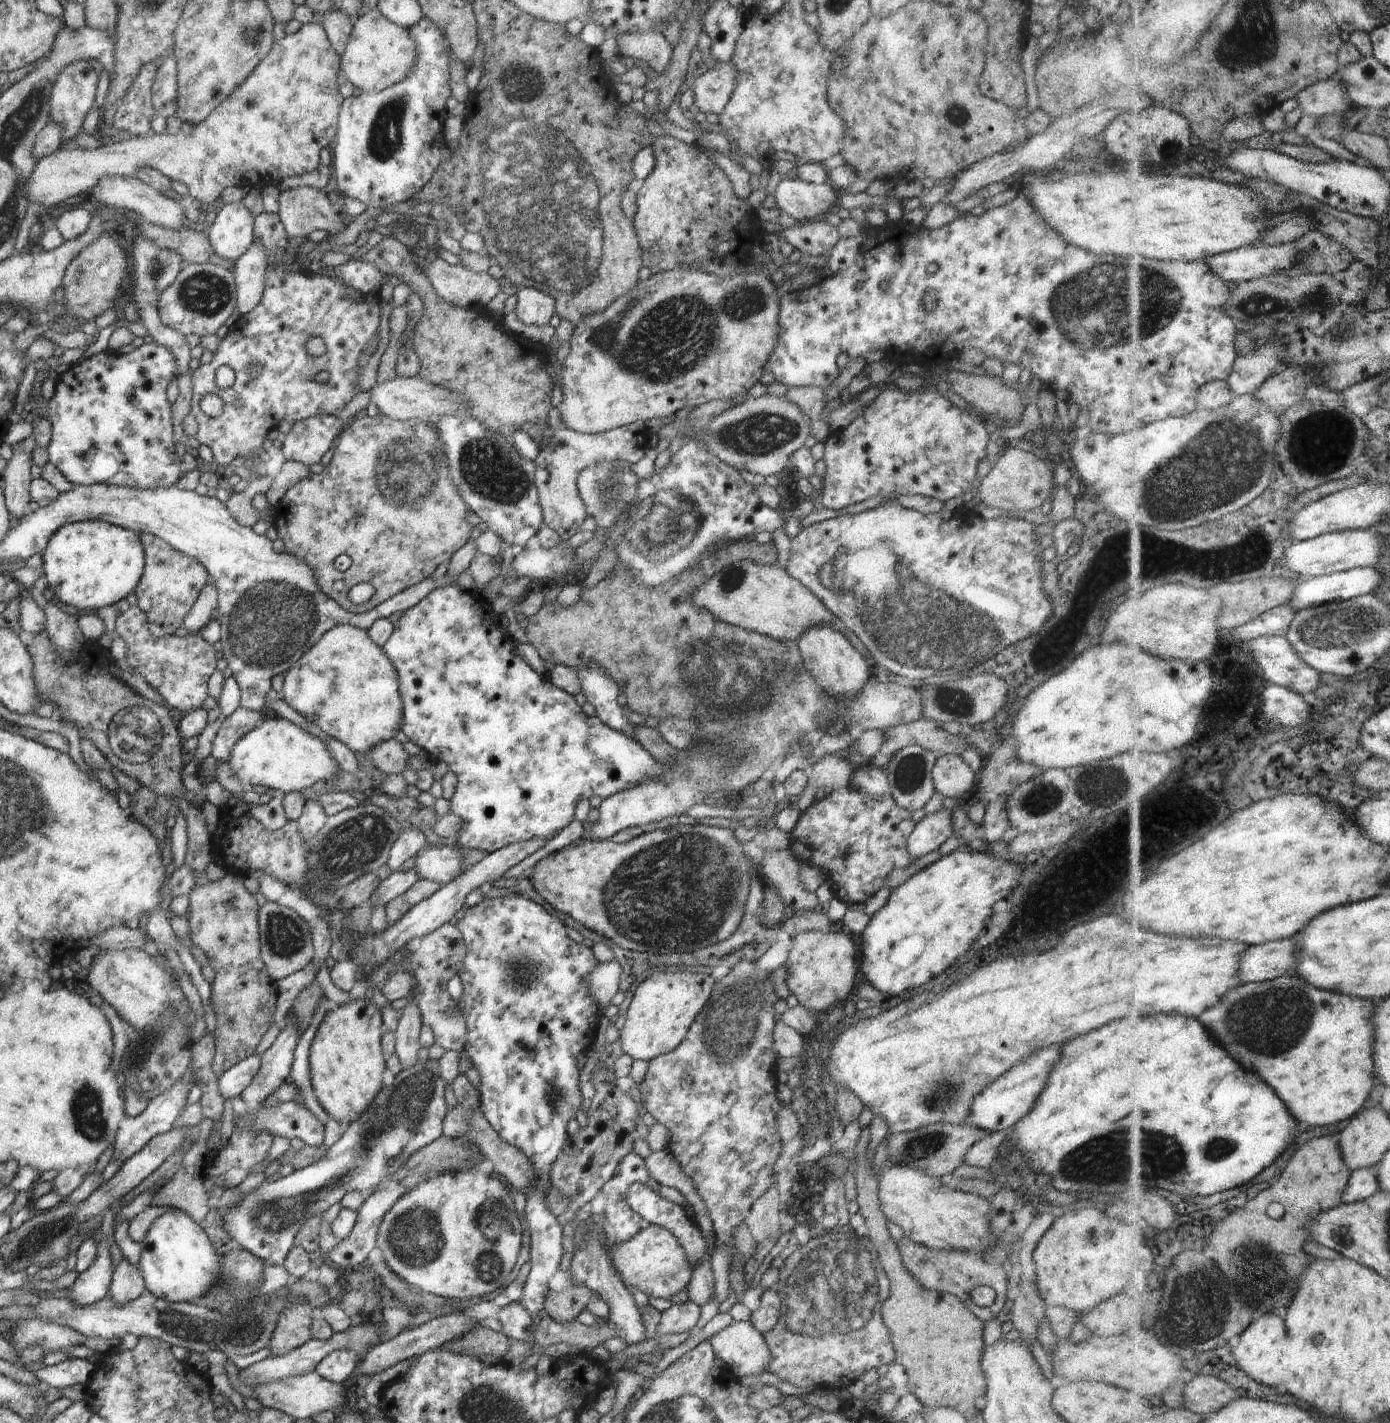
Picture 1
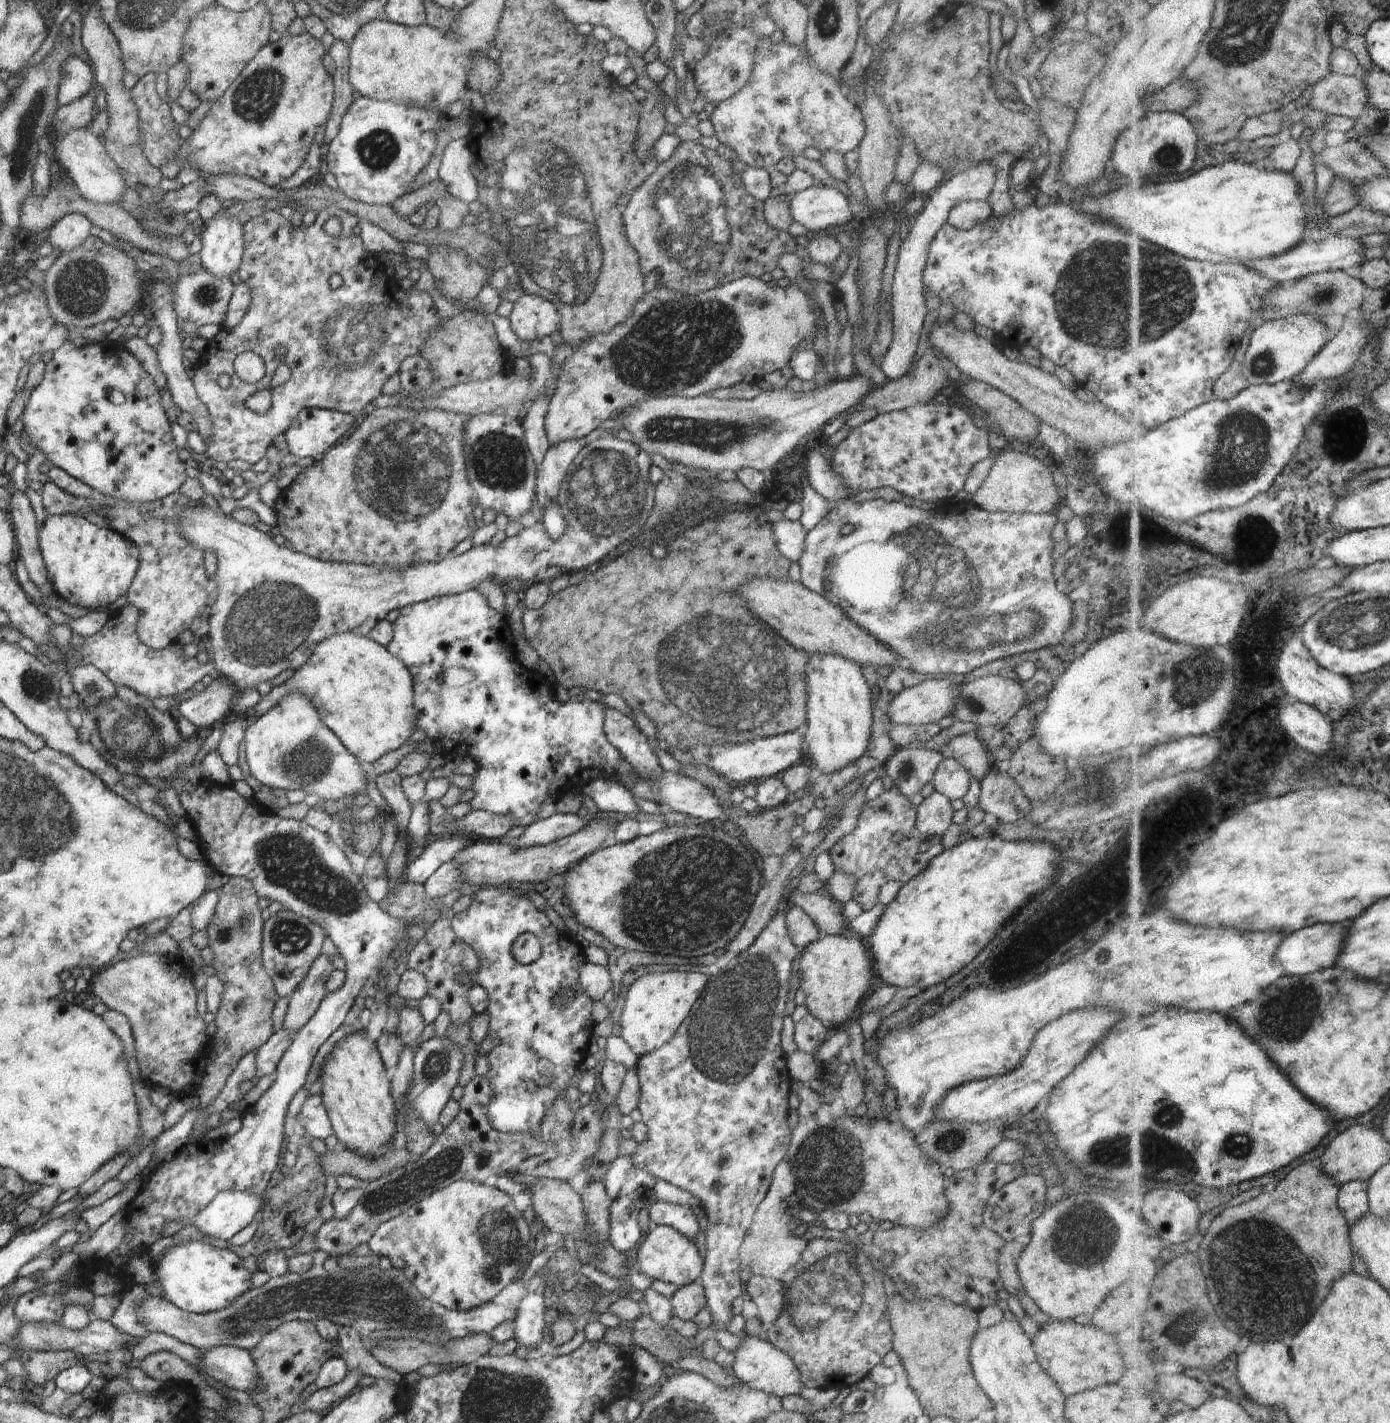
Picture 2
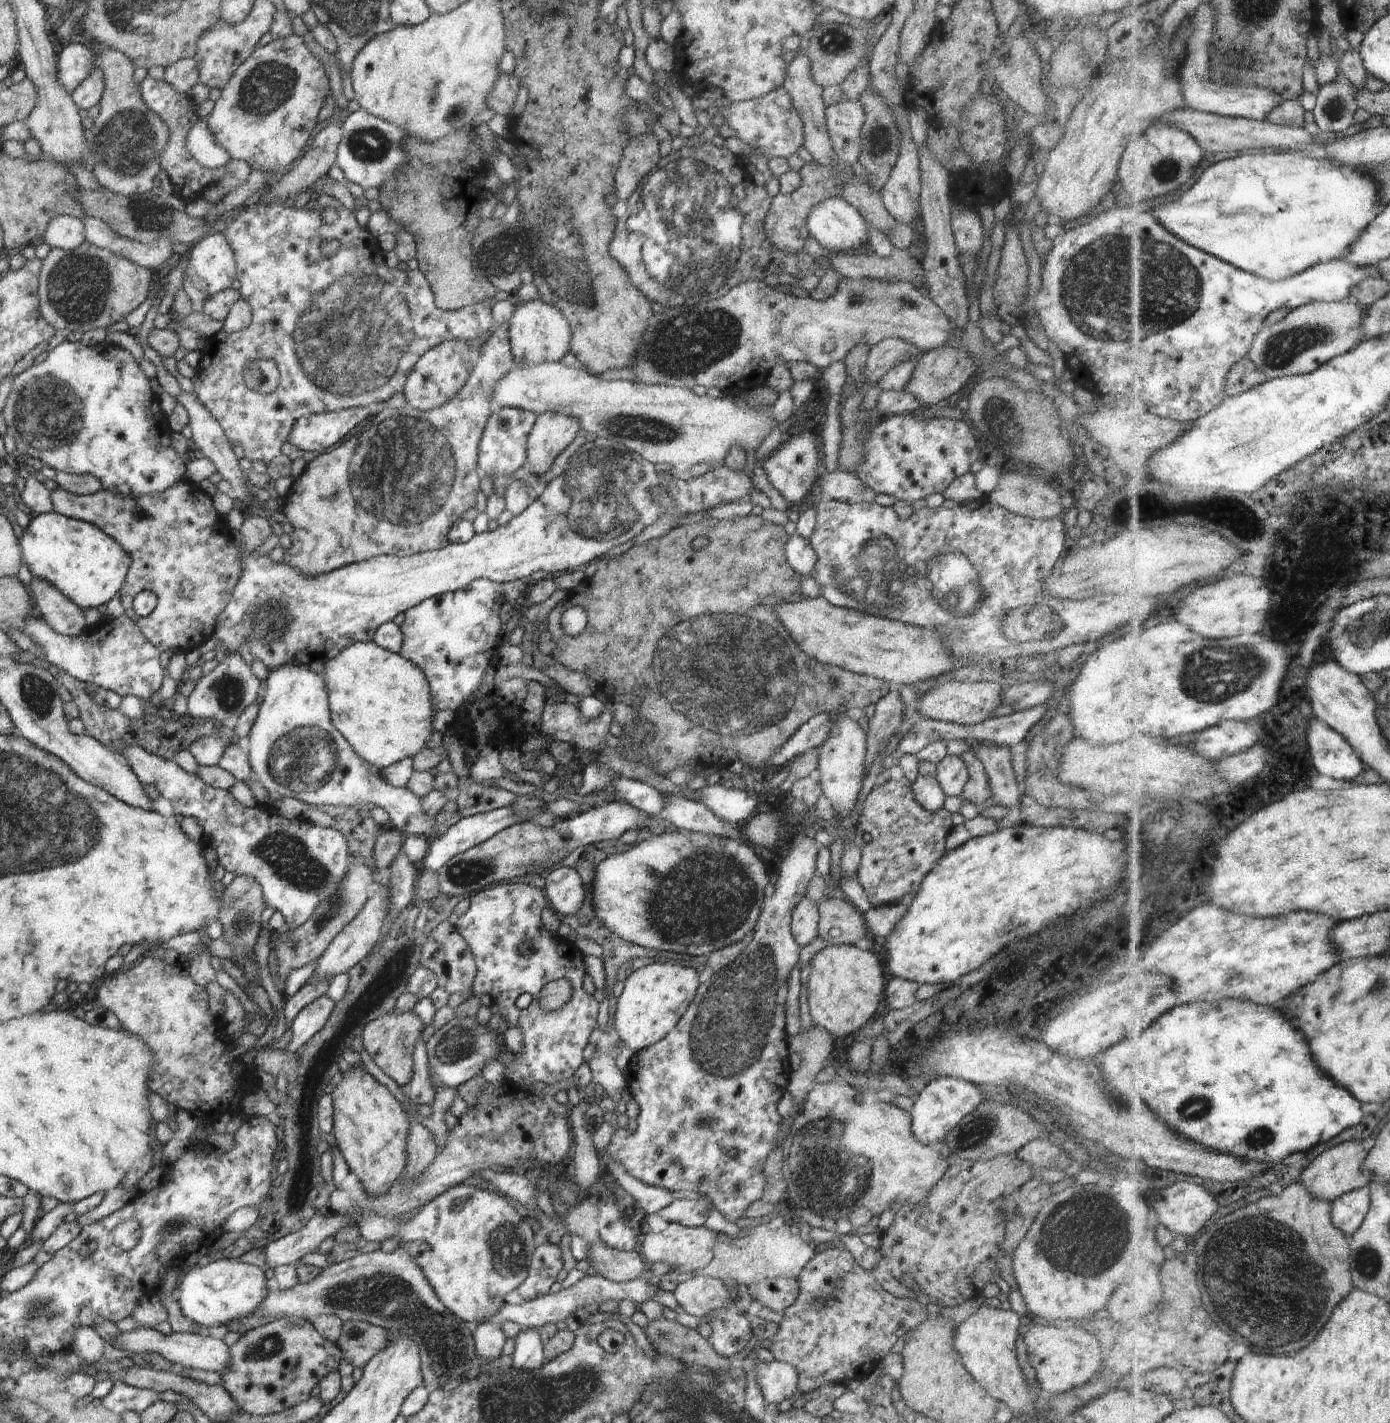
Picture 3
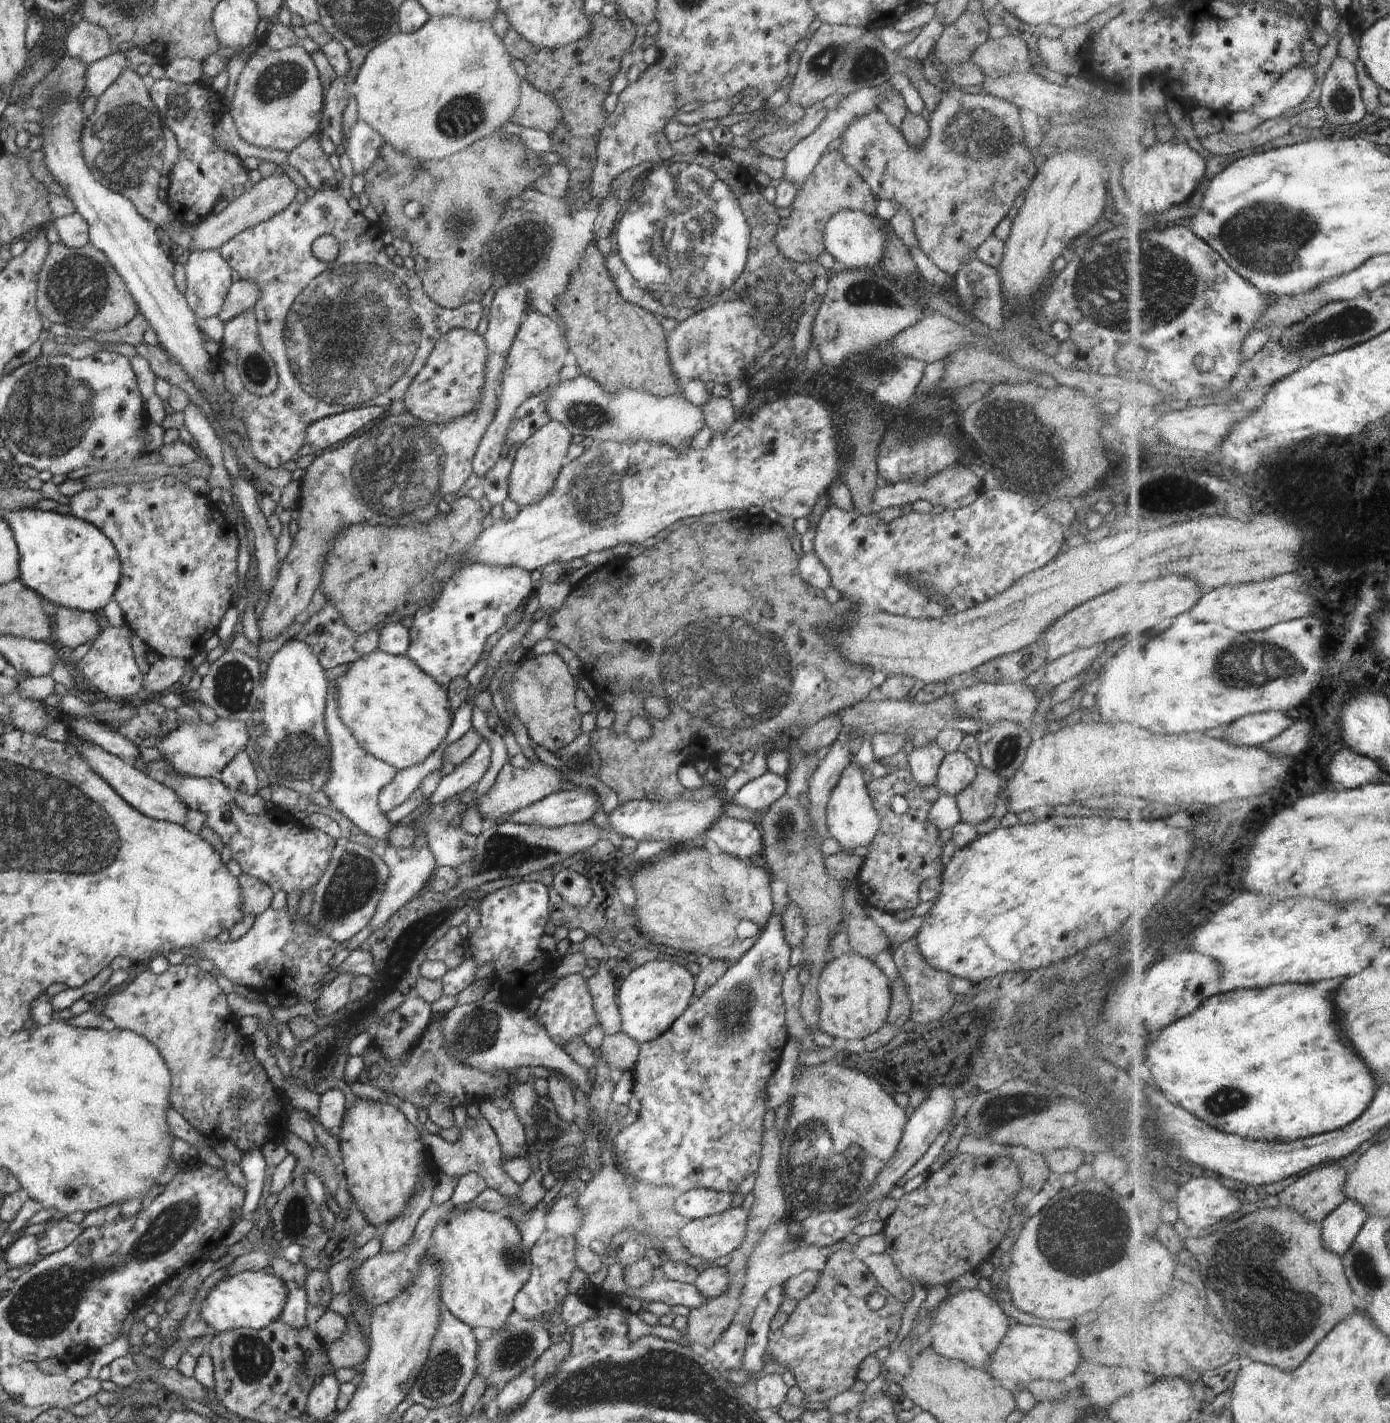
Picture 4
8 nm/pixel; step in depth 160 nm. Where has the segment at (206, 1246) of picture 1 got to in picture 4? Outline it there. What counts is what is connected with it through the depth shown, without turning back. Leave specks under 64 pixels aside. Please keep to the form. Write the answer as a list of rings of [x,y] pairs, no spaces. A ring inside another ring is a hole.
[[[242,1271],[222,1279],[211,1289],[200,1316],[220,1333],[244,1327],[260,1330],[280,1320],[287,1298],[288,1289],[280,1277],[263,1271]]]

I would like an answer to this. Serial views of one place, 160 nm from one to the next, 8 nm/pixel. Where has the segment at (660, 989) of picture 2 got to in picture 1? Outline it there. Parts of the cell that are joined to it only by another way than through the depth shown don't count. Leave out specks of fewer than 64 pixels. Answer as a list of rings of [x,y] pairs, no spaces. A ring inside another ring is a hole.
[[[665,972],[652,974],[637,986],[626,1021],[619,1030],[623,1052],[633,1059],[648,1062],[650,1059],[674,1051],[687,1037],[692,1021],[711,997],[715,986],[713,974]]]

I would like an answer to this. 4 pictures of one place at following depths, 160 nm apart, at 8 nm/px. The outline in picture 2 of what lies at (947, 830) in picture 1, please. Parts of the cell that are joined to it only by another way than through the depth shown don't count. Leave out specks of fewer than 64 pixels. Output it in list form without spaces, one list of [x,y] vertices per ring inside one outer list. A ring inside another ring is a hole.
[[[936,790],[916,808],[916,828],[927,837],[934,835],[942,837],[952,823],[955,811],[951,800]]]

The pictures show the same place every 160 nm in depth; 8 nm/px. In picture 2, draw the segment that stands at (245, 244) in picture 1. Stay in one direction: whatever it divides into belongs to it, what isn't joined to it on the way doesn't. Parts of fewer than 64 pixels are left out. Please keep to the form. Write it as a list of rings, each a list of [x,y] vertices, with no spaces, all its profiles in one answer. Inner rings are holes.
[[[220,212],[199,230],[202,270],[221,279],[230,279],[231,274],[240,268],[243,257],[243,226],[236,217],[225,217]]]

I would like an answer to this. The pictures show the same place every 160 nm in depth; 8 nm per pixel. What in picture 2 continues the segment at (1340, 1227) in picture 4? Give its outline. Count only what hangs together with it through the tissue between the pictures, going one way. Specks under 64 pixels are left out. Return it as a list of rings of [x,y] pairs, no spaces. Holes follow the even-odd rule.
[[[1352,1181],[1341,1186],[1339,1203],[1352,1227],[1372,1212],[1369,1188],[1369,1181]]]

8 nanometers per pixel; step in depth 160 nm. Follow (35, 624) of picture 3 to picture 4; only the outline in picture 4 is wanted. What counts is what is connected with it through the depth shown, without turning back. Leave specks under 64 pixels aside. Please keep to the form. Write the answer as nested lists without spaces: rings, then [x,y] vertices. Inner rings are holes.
[[[123,624],[121,627],[113,627],[102,630],[83,659],[75,664],[80,674],[87,680],[93,689],[106,692],[107,696],[113,700],[124,701],[132,694],[136,694],[143,688],[144,675],[140,673],[134,655],[130,639],[134,634],[132,628]]]

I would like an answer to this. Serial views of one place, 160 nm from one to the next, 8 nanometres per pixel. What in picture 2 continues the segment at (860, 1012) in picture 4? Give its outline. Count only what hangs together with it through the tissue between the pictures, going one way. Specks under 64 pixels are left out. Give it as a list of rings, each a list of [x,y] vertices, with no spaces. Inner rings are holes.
[[[848,933],[842,935],[826,935],[809,944],[803,949],[800,958],[801,982],[800,986],[804,991],[805,1007],[810,1014],[817,1018],[829,1031],[844,1028],[859,1015],[860,1007],[869,993],[872,993],[872,961],[867,957],[864,941],[857,936],[850,936]]]

